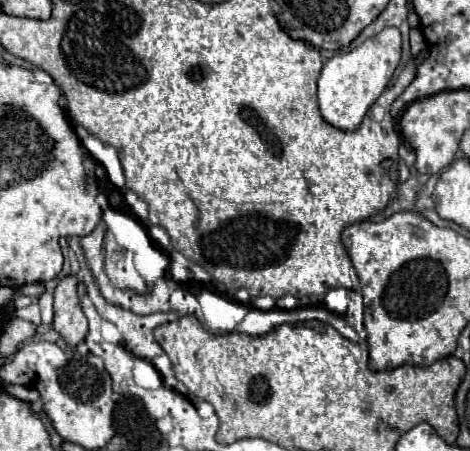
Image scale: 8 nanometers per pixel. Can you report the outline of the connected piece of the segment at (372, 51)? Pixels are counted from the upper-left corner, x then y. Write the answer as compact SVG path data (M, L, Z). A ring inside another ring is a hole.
M395 27L383 29L381 33L367 39L349 53L333 55L323 65L323 71L317 81L319 109L323 119L341 131L355 131L361 125L369 107L387 89L389 79L393 77L399 65L399 59L401 59L401 33Z

